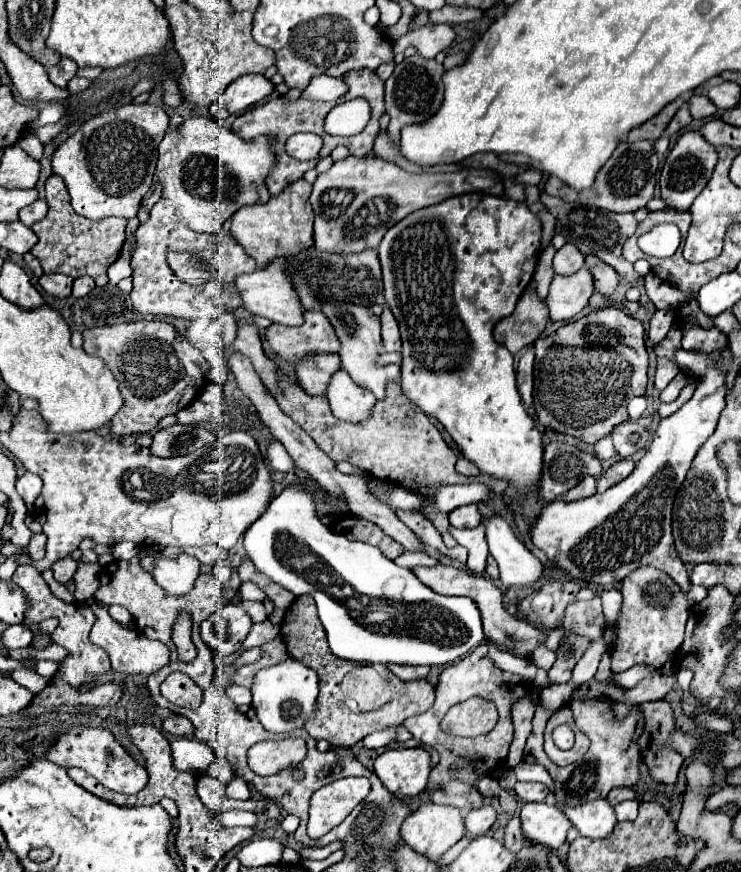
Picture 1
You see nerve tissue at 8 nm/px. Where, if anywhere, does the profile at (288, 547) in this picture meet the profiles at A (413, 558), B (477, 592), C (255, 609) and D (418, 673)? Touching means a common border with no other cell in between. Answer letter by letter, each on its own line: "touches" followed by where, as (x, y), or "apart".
A: touches (401, 565)
B: touches (453, 595)
C: apart
D: touches (409, 664)

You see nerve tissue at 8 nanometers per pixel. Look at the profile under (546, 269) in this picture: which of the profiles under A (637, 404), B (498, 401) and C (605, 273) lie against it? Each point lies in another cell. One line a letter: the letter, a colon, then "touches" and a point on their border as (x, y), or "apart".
A: apart
B: touches (535, 266)
C: apart

